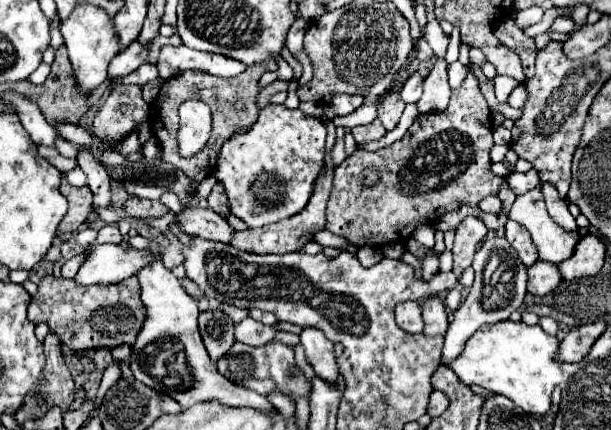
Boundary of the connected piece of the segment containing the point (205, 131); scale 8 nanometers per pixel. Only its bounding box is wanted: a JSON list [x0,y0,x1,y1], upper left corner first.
[177,100,212,157]

